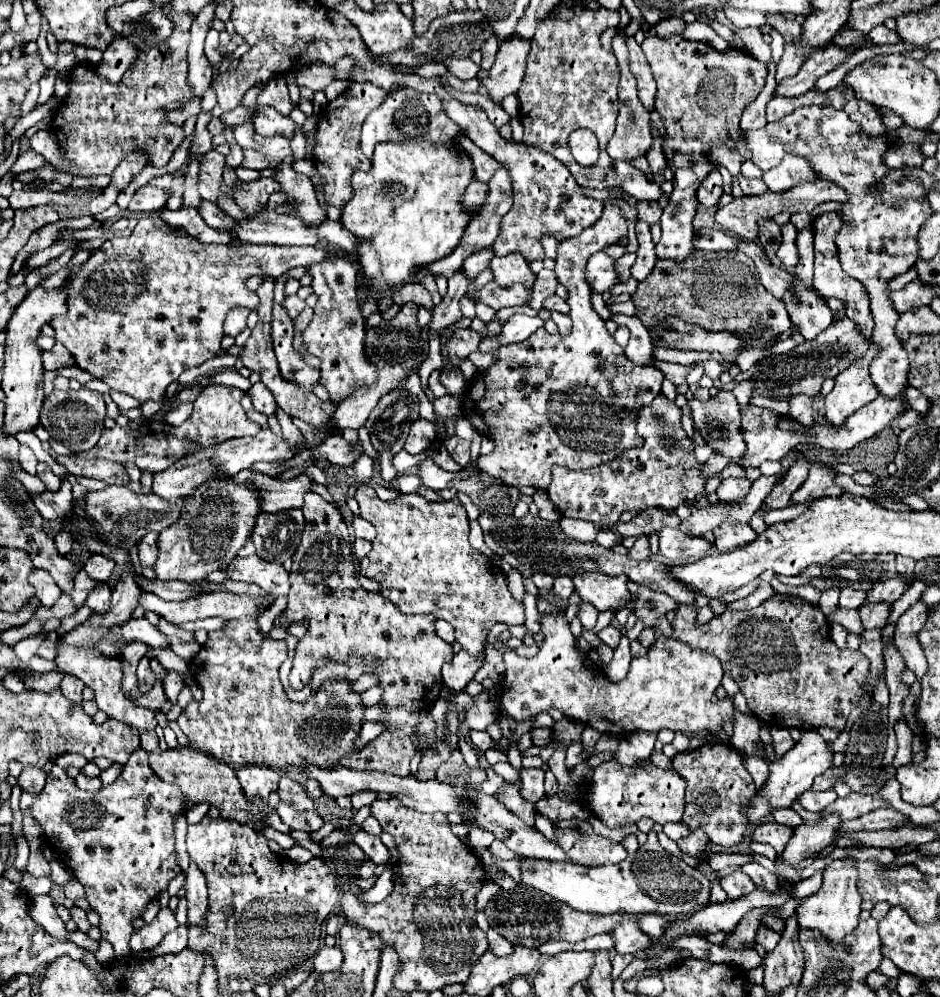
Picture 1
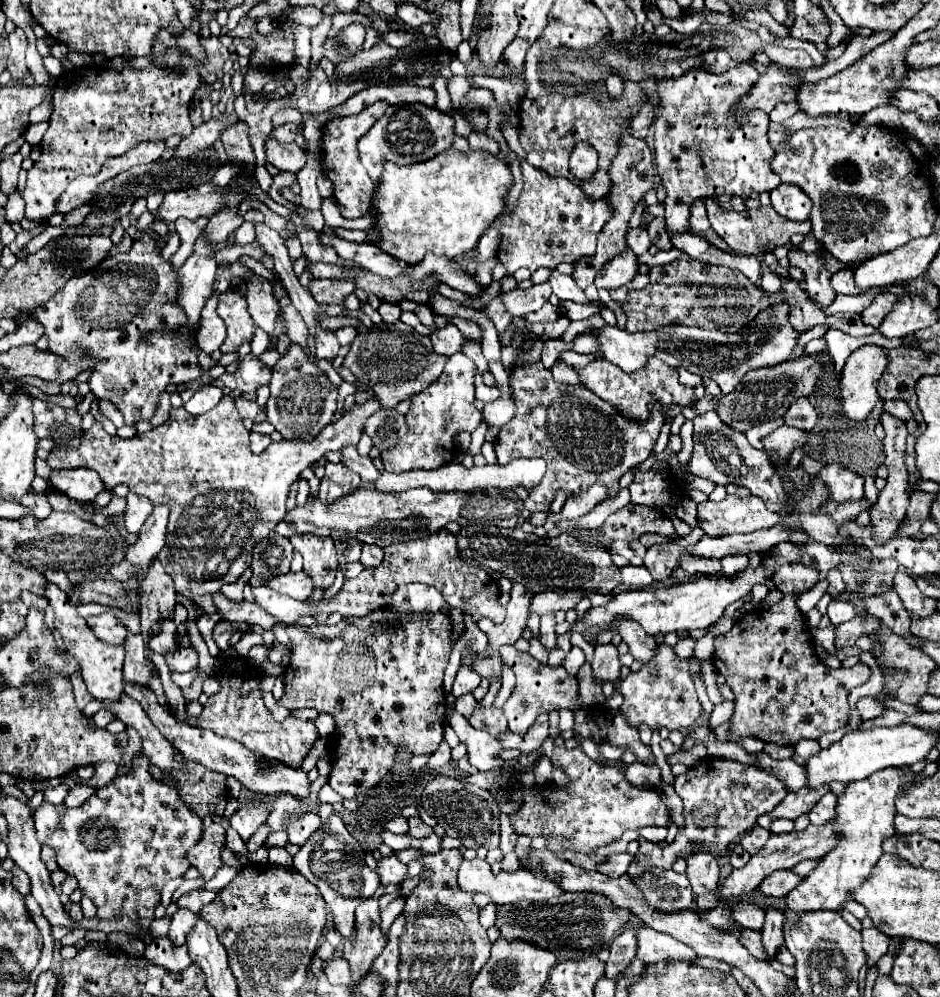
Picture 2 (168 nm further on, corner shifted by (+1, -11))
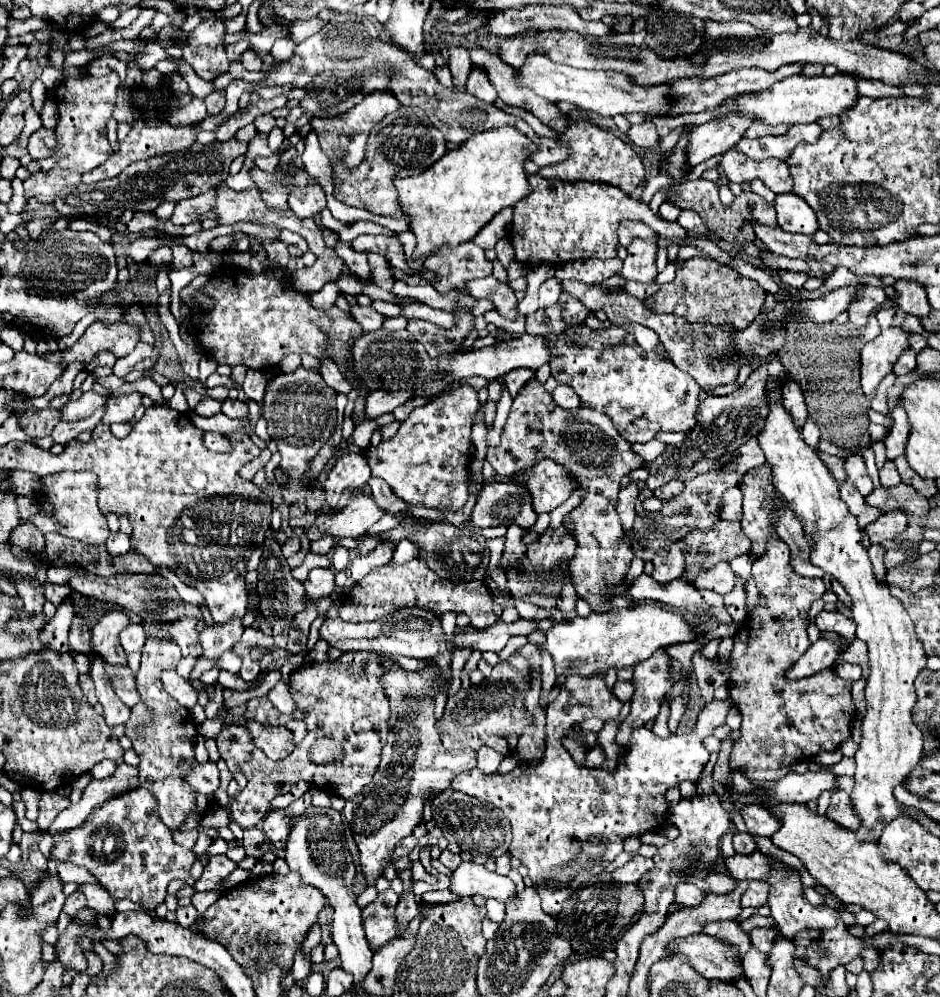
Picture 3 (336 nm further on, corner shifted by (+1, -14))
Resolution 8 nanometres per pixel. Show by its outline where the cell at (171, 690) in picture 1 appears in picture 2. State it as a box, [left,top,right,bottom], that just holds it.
[172,670,198,688]

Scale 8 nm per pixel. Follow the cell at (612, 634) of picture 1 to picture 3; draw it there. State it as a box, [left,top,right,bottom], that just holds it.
[450,675,732,915]

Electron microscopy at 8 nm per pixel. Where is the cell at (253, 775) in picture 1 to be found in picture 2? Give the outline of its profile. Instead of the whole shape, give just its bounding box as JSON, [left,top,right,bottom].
[230,802,268,842]

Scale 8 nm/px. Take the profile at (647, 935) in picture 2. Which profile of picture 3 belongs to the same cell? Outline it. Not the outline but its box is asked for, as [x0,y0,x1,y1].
[668,935,742,981]

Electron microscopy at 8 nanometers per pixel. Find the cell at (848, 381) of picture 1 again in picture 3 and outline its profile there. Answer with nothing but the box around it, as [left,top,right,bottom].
[860,327,908,395]

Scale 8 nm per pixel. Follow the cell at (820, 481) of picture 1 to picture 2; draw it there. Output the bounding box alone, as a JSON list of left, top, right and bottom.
[818,464,864,500]

